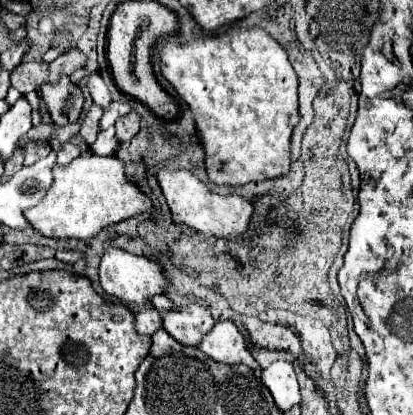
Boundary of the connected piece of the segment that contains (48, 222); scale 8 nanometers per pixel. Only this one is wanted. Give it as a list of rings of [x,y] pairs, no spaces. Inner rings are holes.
[[[80,155],[70,165],[54,165],[54,183],[46,197],[24,211],[28,223],[44,237],[90,239],[100,229],[150,211],[152,201],[124,177],[124,163],[118,157]]]

